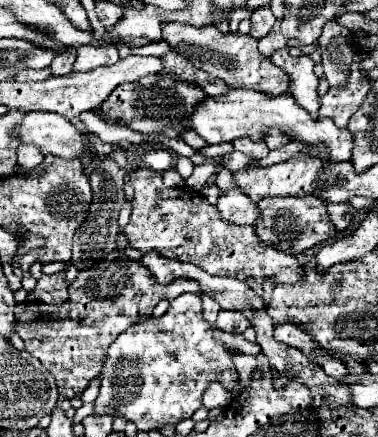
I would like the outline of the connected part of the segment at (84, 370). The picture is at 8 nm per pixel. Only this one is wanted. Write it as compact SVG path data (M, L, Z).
M110 252L102 260L94 262L92 268L80 270L76 282L68 288L68 292L70 298L62 306L42 304L42 302L16 304L16 334L24 340L26 344L24 350L42 362L42 366L56 378L58 392L66 398L74 398L76 394L80 394L88 386L88 382L100 374L100 364L104 362L104 352L108 350L108 346L126 328L140 322L140 318L150 316L152 308L162 298L174 300L184 292L200 294L200 298L204 298L204 294L200 292L200 288L196 288L196 284L192 284L192 280L176 280L176 284L166 284L166 286L158 284L156 278L148 272L148 268L144 268L140 262L130 260L128 256L120 256L120 252Z

